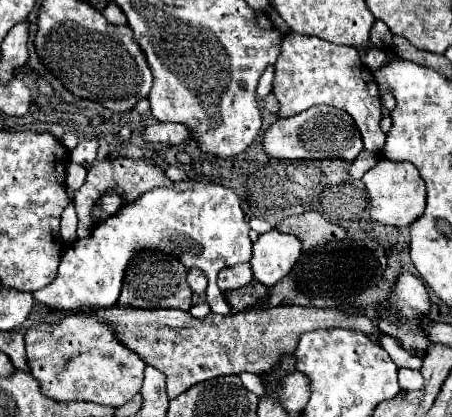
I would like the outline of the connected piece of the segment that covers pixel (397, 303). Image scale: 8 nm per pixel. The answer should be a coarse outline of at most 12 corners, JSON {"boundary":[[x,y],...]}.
{"boundary":[[411,273],[399,275],[377,327],[423,355],[421,317],[429,293]]}

